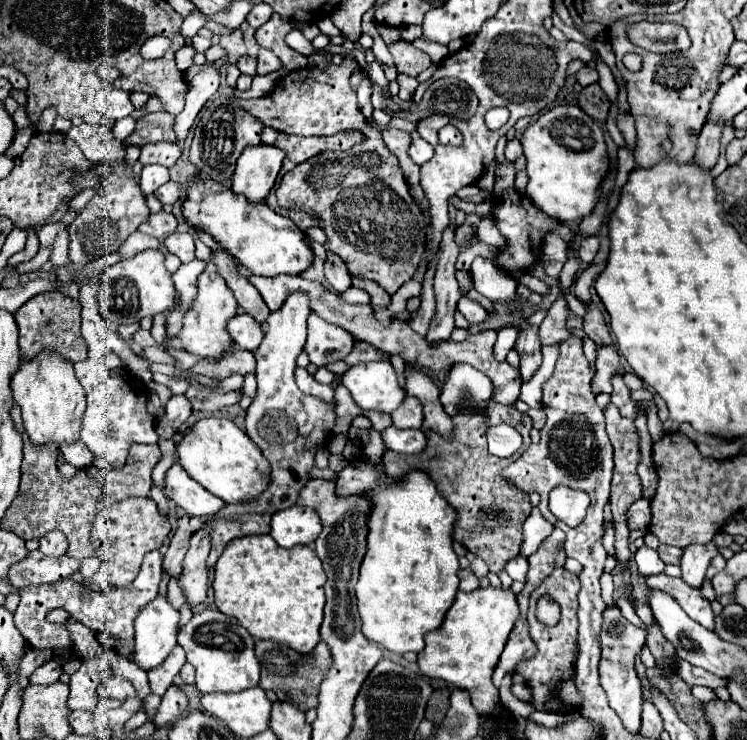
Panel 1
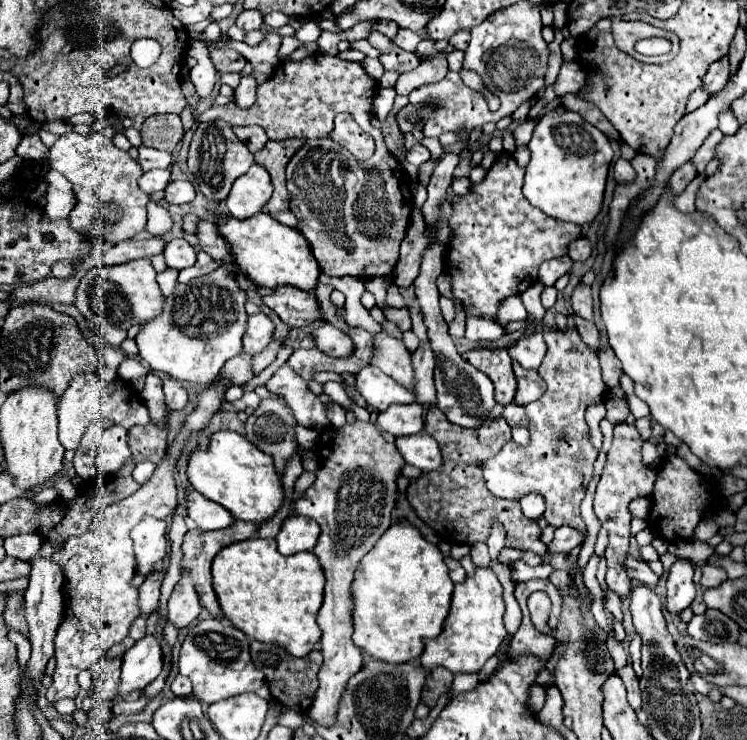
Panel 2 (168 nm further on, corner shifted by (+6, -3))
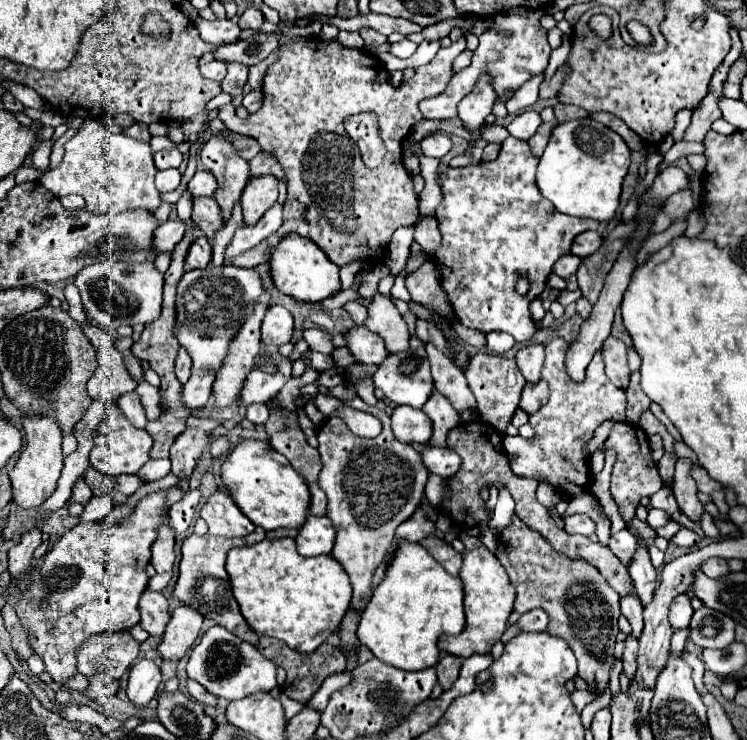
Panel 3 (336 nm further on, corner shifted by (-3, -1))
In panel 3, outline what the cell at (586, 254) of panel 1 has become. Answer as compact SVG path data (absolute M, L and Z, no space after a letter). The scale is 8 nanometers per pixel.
M582 232L574 238L574 244L572 244L572 252L580 258L586 258L590 254L594 254L602 244L602 238L598 232Z

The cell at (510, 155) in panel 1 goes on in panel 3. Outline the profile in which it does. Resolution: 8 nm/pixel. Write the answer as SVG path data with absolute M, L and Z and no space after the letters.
M482 126L482 138L486 142L494 142L494 144L502 144L506 138L508 138L508 130L502 128L502 126Z

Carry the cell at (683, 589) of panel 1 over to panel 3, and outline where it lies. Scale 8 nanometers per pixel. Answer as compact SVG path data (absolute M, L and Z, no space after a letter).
M622 530L622 532L618 532L616 536L610 538L608 548L620 558L620 562L622 562L624 566L630 566L634 554L636 554L636 550L638 550L638 542L636 542L636 538L634 538L628 530Z

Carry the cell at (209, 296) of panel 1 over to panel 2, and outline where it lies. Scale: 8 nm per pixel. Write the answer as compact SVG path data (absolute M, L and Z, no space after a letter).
M231 264L229 268L221 266L211 274L193 278L189 284L177 282L173 294L165 298L163 314L157 316L153 322L149 320L147 324L143 324L141 332L135 338L135 342L139 346L139 356L145 362L149 362L151 370L165 372L171 378L201 386L201 384L213 382L219 376L225 362L243 352L241 338L243 338L243 332L247 326L247 312L245 312L247 294L235 280L235 272L237 272L237 268Z

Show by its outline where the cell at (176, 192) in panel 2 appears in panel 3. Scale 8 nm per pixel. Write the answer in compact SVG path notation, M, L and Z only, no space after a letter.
M198 170L188 182L188 192L192 194L192 198L212 196L214 190L216 190L216 180L208 170Z

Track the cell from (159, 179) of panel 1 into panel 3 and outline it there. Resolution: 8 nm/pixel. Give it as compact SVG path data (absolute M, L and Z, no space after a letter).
M176 168L160 170L160 172L156 174L156 188L158 188L160 192L176 190L176 186L180 184L180 178L182 178L182 174L180 174L180 170L176 170Z

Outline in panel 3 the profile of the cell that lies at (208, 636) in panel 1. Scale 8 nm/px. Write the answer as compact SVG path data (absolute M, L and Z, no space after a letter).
M214 624L208 628L192 648L186 672L190 678L200 682L210 694L226 700L246 698L254 692L270 692L276 686L276 666L268 658L264 658L250 642L242 642L236 634L228 632L224 626Z

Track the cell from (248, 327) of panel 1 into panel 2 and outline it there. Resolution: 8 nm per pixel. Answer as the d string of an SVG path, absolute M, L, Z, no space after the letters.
M263 312L249 316L247 330L243 336L245 352L247 354L261 352L273 340L273 332L275 332L275 324L269 320L269 316L265 316Z

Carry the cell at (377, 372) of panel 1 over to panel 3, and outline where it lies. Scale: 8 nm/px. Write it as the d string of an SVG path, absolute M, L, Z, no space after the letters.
M416 348L414 354L410 350L406 350L406 352L400 352L400 354L388 356L378 366L372 380L374 380L374 386L380 388L392 404L396 404L396 406L408 404L408 406L414 406L414 408L422 408L426 404L426 400L432 392L432 386L434 386L434 380L432 380L432 374L430 374L430 362L426 358L424 348Z

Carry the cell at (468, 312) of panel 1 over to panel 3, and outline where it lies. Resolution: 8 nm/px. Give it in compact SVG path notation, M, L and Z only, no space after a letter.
M502 332L486 334L486 348L494 354L504 354L512 346L514 346L514 338L510 338L510 334L502 334Z

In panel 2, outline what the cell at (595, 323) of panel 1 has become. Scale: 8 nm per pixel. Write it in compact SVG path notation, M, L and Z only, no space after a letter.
M577 284L571 296L573 312L585 320L593 320L593 306L591 306L591 286Z

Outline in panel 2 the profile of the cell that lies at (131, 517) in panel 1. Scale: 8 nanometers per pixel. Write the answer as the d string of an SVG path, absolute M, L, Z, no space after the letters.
M227 378L215 380L213 386L205 388L197 396L195 410L183 420L179 434L175 436L173 444L167 448L165 458L157 464L149 482L145 482L135 494L129 498L115 502L103 508L91 522L89 532L83 536L71 536L65 540L63 548L51 556L51 560L63 572L63 598L65 598L65 612L63 620L55 634L55 672L53 684L47 688L47 700L55 702L61 698L77 698L81 688L77 684L77 674L83 668L95 664L105 650L119 644L123 638L129 636L129 628L133 620L139 616L137 612L137 590L131 586L135 576L135 552L131 530L141 522L143 516L167 518L169 512L177 506L177 484L175 484L175 466L179 462L181 450L187 440L205 430L211 424L211 418L221 410L225 402L225 392L231 386Z

